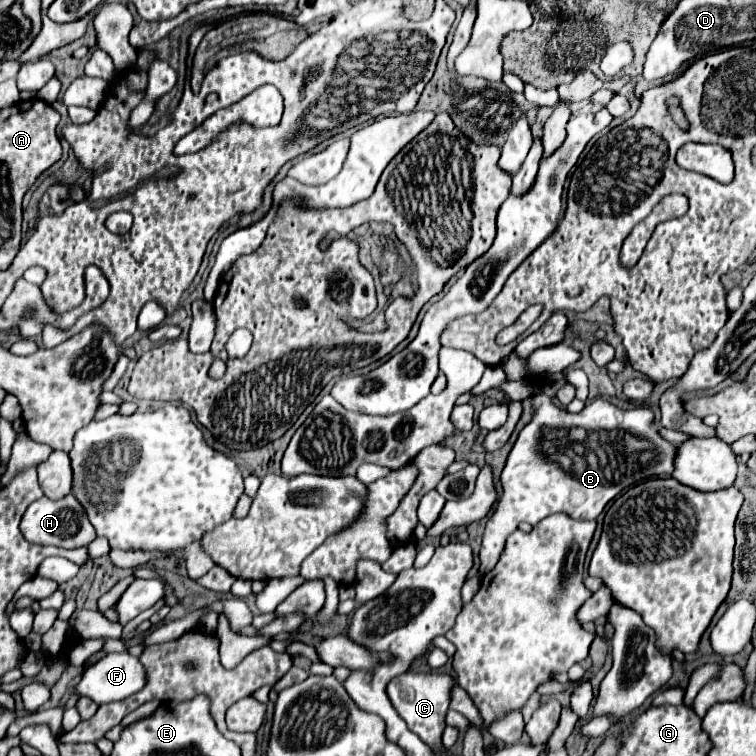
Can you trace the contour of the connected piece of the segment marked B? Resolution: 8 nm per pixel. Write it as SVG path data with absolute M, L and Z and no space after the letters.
M534 395L534 417L520 431L514 449L508 455L506 467L502 471L504 495L498 501L494 515L490 517L484 541L480 549L480 573L490 573L498 563L506 539L518 529L518 525L530 523L538 525L544 517L554 513L566 513L572 519L596 519L608 501L618 497L628 487L650 479L668 477L674 469L674 445L664 441L654 427L654 413L650 408L618 409L614 403L604 399L590 401L580 413L570 413L550 401L548 395Z

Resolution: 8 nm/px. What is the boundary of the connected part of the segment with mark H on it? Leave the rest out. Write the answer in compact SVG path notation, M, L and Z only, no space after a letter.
M46 495L40 497L26 509L22 523L20 523L20 531L30 543L58 545L58 547L66 547L66 549L82 547L82 545L88 545L92 539L96 539L94 527L90 527L90 521L86 519L86 511L74 495L66 495L56 501Z

